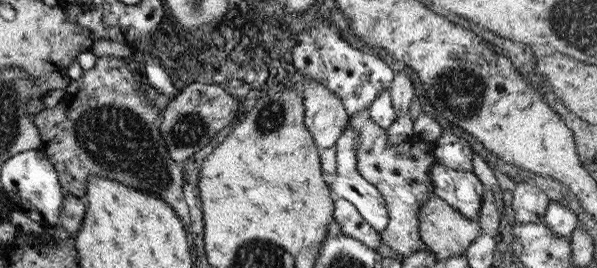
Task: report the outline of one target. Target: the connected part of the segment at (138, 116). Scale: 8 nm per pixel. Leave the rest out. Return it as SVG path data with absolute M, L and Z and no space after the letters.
M102 56L101 58L95 58L95 65L92 66L90 70L83 70L80 73L79 79L70 80L70 87L65 89L65 93L63 97L59 100L59 102L53 108L45 108L44 110L40 110L38 114L33 114L31 116L31 122L36 125L38 129L41 143L38 147L38 150L45 154L45 157L52 163L52 166L55 168L57 179L59 185L62 190L66 193L70 193L72 196L80 199L80 202L85 206L85 186L86 179L88 175L98 175L101 177L110 178L110 180L120 182L121 185L132 187L133 189L142 189L147 193L160 194L160 198L168 204L168 206L172 206L172 210L176 210L176 214L178 214L178 218L182 220L182 224L185 226L185 230L187 232L186 237L188 238L188 234L190 234L190 230L188 230L188 224L190 224L190 220L188 220L188 210L186 210L186 204L184 204L184 198L182 198L182 192L180 192L180 186L182 186L182 174L180 174L180 170L178 170L179 165L176 166L172 160L170 160L168 151L166 150L166 145L164 144L163 138L159 133L159 111L154 106L154 102L148 102L141 96L141 92L139 92L138 75L133 75L130 73L130 70L127 67L127 61L122 59L115 59L114 57Z

